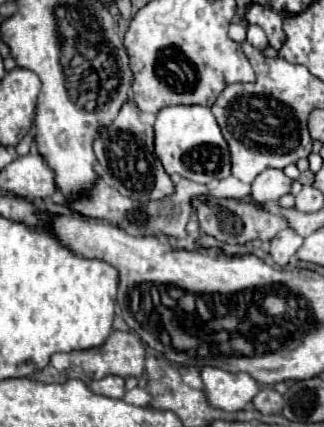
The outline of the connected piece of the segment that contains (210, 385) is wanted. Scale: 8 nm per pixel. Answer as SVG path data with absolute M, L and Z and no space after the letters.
M203 367L201 377L209 405L223 411L241 411L259 393L257 381L247 373L229 373L217 367Z

